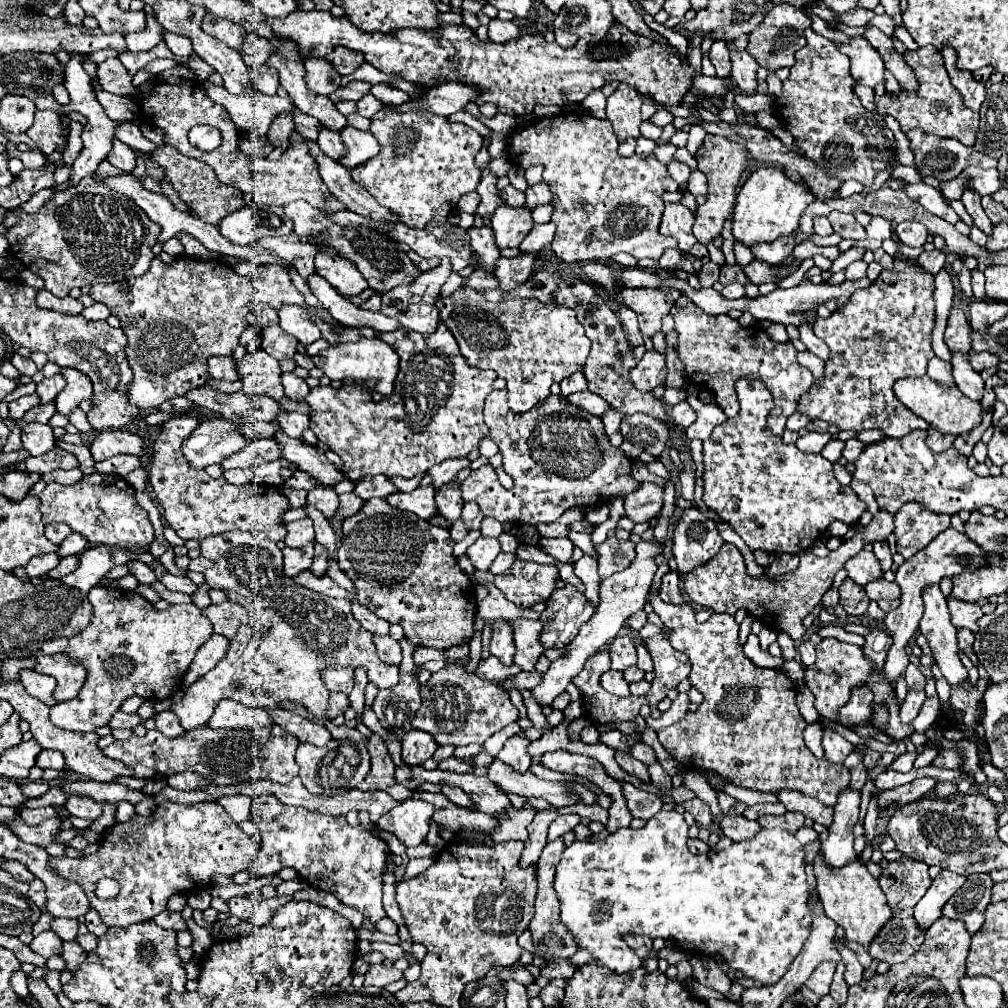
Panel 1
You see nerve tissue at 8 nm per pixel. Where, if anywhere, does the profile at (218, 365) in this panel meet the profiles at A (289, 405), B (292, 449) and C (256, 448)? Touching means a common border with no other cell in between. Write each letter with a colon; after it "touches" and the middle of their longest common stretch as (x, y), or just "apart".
A: apart
B: apart
C: apart

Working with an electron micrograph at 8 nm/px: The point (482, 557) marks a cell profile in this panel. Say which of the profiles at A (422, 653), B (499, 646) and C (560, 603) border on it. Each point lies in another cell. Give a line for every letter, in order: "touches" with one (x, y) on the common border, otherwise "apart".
A: apart
B: apart
C: apart

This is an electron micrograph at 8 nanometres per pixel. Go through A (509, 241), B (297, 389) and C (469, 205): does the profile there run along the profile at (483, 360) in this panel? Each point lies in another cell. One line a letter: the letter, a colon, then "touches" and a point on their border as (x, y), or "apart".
A: apart
B: apart
C: apart

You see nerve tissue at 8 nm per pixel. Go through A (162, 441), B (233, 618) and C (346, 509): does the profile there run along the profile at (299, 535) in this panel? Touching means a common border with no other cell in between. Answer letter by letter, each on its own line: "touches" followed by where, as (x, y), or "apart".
A: touches (286, 531)
B: apart
C: apart

